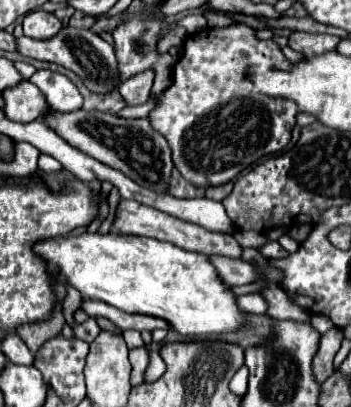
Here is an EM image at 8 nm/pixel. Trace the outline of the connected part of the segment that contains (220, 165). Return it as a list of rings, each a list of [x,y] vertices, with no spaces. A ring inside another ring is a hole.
[[[242,22],[230,24],[226,28],[206,28],[202,32],[190,34],[184,40],[182,56],[174,66],[174,82],[158,96],[158,106],[150,112],[148,118],[154,130],[164,134],[168,140],[174,166],[188,182],[194,186],[220,186],[234,180],[244,168],[250,168],[260,158],[286,148],[292,138],[296,114],[300,112],[298,106],[294,106],[294,102],[286,102],[286,98],[266,98],[264,94],[258,94],[258,90],[246,82],[246,70],[290,70],[290,66],[292,64],[286,60],[274,40],[260,40],[256,30]]]

